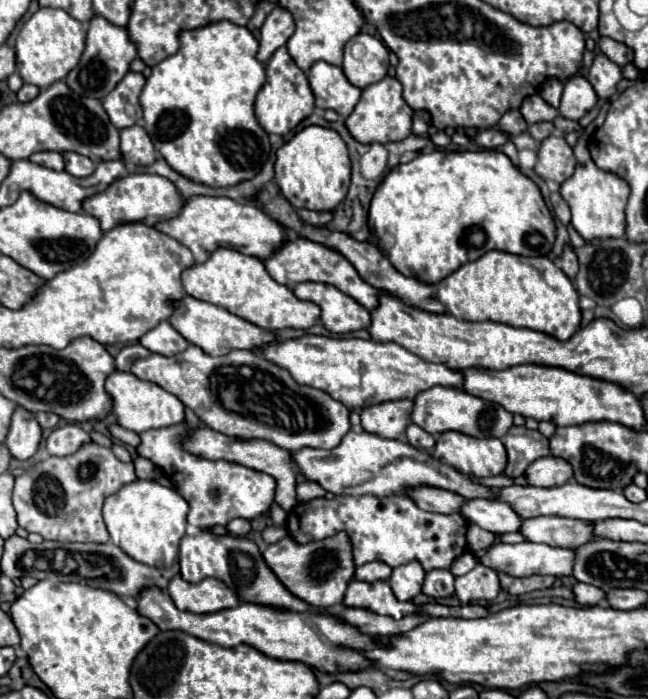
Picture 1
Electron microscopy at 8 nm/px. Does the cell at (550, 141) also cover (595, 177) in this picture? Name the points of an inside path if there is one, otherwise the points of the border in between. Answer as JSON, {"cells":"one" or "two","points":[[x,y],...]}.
{"cells":"two","points":[[559,185],[565,182],[565,180],[568,180],[575,171],[576,158],[574,155],[573,144]]}

